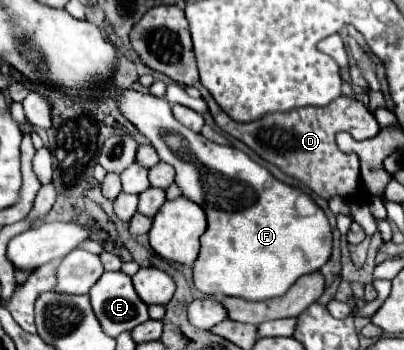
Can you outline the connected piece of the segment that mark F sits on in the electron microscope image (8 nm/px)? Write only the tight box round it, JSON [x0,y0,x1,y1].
[112,88,332,300]

